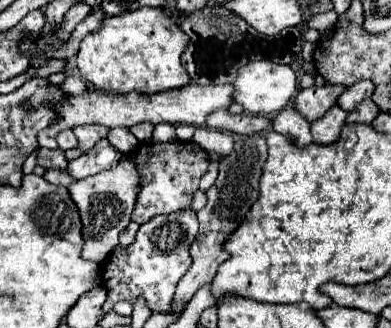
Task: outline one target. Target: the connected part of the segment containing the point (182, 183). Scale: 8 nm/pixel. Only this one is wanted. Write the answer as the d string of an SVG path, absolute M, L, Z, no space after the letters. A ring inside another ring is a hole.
M166 142L166 144L140 144L132 154L140 170L140 194L132 220L138 224L148 222L158 214L178 212L190 206L200 178L208 170L208 154L196 142Z

